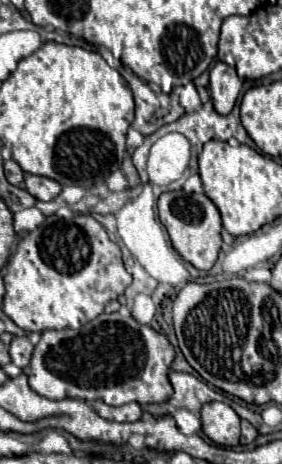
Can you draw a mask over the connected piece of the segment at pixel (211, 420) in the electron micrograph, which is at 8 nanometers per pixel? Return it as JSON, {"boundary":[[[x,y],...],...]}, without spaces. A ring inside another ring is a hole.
{"boundary":[[[206,403],[202,407],[202,431],[216,445],[236,447],[240,443],[240,417],[226,403]]]}

